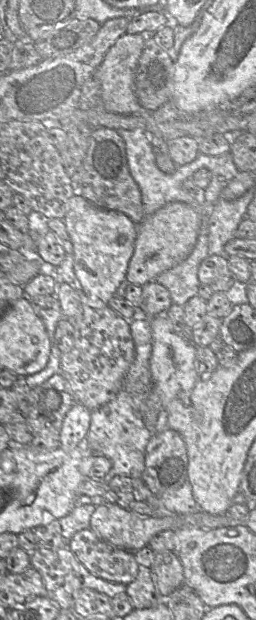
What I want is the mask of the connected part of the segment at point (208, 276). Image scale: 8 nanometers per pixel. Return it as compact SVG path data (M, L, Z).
M224 254L207 256L199 266L198 279L214 292L226 292L237 283Z

